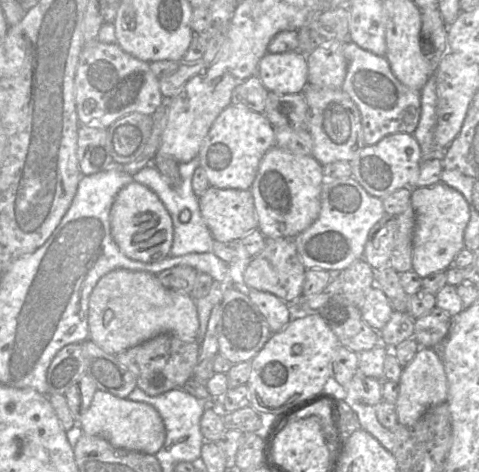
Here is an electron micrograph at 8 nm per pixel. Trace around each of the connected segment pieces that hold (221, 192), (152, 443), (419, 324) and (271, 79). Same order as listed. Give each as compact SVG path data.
M210 186L199 196L199 208L214 240L241 240L258 229L258 214L250 189Z
M97 389L87 412L79 423L88 435L100 436L115 447L155 455L163 446L166 429L159 412L150 404L119 398Z
M435 307L431 312L414 322L414 339L420 347L433 348L448 336L452 316L445 310Z
M298 50L266 53L258 64L258 76L268 91L299 94L308 83L307 55Z

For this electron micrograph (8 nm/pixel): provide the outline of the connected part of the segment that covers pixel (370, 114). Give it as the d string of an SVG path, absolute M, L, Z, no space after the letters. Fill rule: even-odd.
M350 40L345 41L343 51L348 66L341 89L359 109L365 144L374 145L395 133L413 134L421 115L420 91L403 85L392 73L385 56L364 50Z

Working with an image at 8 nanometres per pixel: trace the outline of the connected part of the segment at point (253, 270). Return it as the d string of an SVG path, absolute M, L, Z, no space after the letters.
M295 237L266 238L263 251L253 257L245 269L244 282L248 288L272 293L289 302L302 295L306 270L297 252Z

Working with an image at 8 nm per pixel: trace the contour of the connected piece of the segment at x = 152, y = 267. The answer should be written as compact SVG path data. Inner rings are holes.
M213 252L190 253L182 256L169 255L165 259L155 263L145 263L146 269L130 269L133 271L145 271L156 273L174 266L187 265L196 269L198 272L209 274L216 281L226 281L227 264Z

